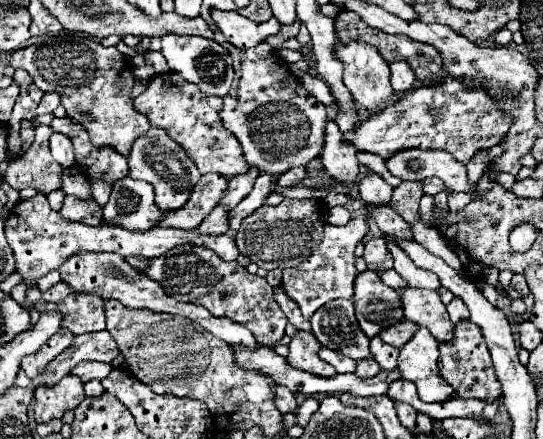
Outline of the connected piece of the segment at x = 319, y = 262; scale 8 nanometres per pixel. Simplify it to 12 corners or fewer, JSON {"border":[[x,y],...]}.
{"border":[[375,205],[323,241],[281,287],[311,317],[333,299],[351,299],[355,247],[369,235]]}

